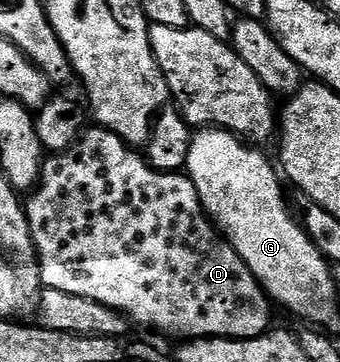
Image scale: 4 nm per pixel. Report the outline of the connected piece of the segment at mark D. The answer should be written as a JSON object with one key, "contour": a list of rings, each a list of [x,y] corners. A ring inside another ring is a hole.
{"contour":[[[89,127],[70,149],[44,158],[41,166],[41,180],[28,194],[29,201],[27,197],[24,202],[29,230],[33,236],[33,246],[37,249],[37,260],[41,263],[42,286],[55,291],[67,291],[67,295],[83,295],[83,299],[95,299],[95,303],[103,303],[117,313],[125,314],[134,326],[146,325],[149,329],[158,329],[161,333],[170,333],[173,337],[181,337],[180,339],[260,337],[270,328],[270,298],[247,267],[247,263],[243,263],[241,256],[230,247],[229,242],[221,236],[213,222],[209,220],[195,191],[195,183],[184,172],[162,173],[160,169],[154,169],[142,154],[140,157],[137,153],[140,152],[126,145],[125,141],[119,139],[119,135],[115,135],[111,130]]]}

